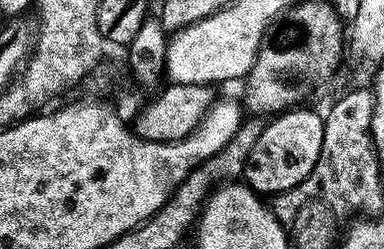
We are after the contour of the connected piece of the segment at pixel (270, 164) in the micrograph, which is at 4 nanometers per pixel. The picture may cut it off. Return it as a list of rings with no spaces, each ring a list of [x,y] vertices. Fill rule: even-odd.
[[[296,106],[273,115],[250,151],[242,175],[248,187],[261,194],[279,194],[301,184],[318,162],[323,133],[324,116],[311,107]]]

